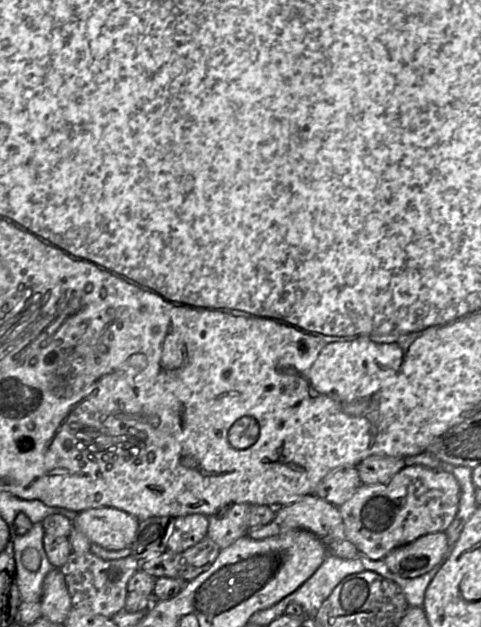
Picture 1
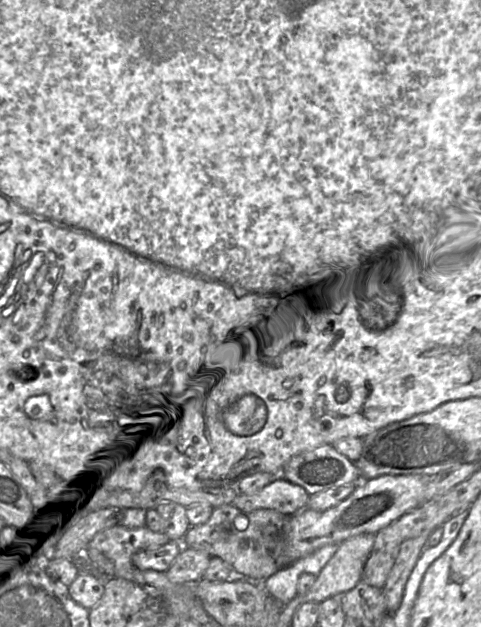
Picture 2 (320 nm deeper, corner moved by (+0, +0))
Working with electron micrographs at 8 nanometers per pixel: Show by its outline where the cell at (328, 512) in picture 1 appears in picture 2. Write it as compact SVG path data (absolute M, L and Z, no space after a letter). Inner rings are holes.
M283 476L274 479L253 495L238 494L232 504L244 512L257 509L272 509L290 516L304 509L310 495L300 485L286 480Z

